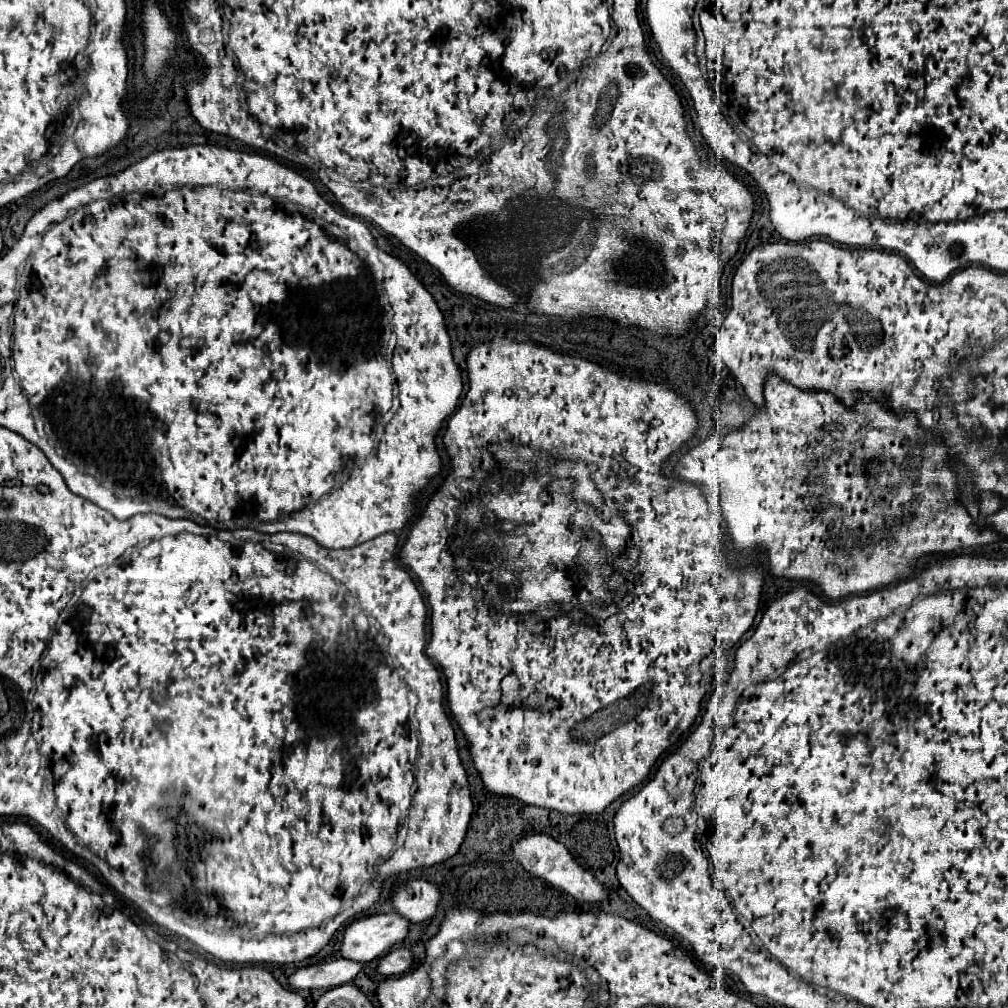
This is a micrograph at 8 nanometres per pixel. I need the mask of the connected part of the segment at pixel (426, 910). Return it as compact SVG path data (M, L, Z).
M413 879L395 889L391 903L395 911L407 917L411 923L419 923L431 919L437 913L437 907L441 903L441 891L435 887L435 883L429 883L425 879Z

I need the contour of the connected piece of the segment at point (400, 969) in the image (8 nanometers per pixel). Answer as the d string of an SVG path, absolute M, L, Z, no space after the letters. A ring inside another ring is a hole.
M405 947L393 949L379 963L379 973L383 975L403 975L413 967L413 953Z

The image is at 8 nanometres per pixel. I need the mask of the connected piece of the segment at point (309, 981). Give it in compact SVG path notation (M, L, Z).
M341 957L329 963L303 967L289 977L289 983L295 989L331 989L337 985L351 983L361 971L361 967L361 963Z

